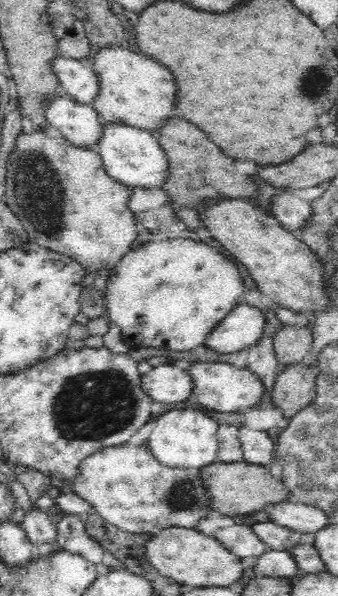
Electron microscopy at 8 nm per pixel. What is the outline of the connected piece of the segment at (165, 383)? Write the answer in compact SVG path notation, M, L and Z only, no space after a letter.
M153 362L154 368L143 375L144 391L155 402L171 404L190 400L196 383L187 370L176 368L168 362Z

